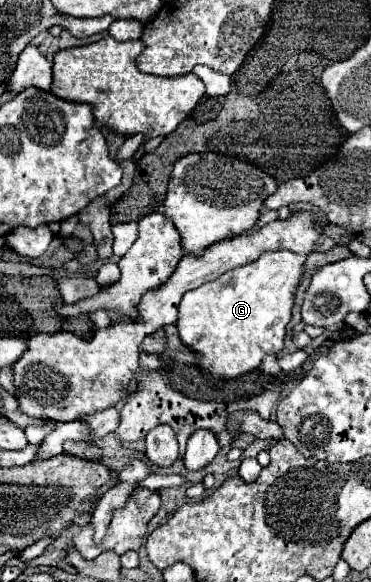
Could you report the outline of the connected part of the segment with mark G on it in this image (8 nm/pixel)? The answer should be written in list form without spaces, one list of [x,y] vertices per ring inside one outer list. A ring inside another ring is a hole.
[[[276,250],[268,254],[260,254],[256,262],[248,262],[228,274],[222,274],[218,280],[202,284],[184,294],[178,306],[178,334],[184,344],[188,344],[198,360],[200,368],[216,378],[238,378],[250,370],[254,370],[264,356],[278,354],[284,348],[286,324],[290,322],[290,310],[294,306],[296,290],[300,286],[304,274],[304,256],[294,254],[290,250]]]

